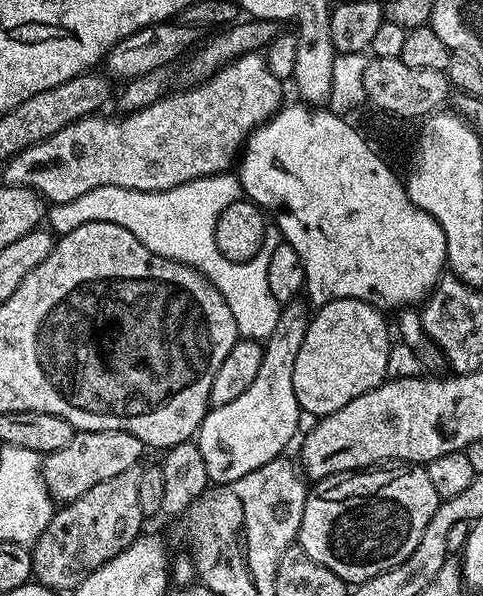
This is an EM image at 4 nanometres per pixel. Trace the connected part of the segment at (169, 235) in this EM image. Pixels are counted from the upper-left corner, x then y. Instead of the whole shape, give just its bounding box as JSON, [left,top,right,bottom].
[45,171,284,343]

